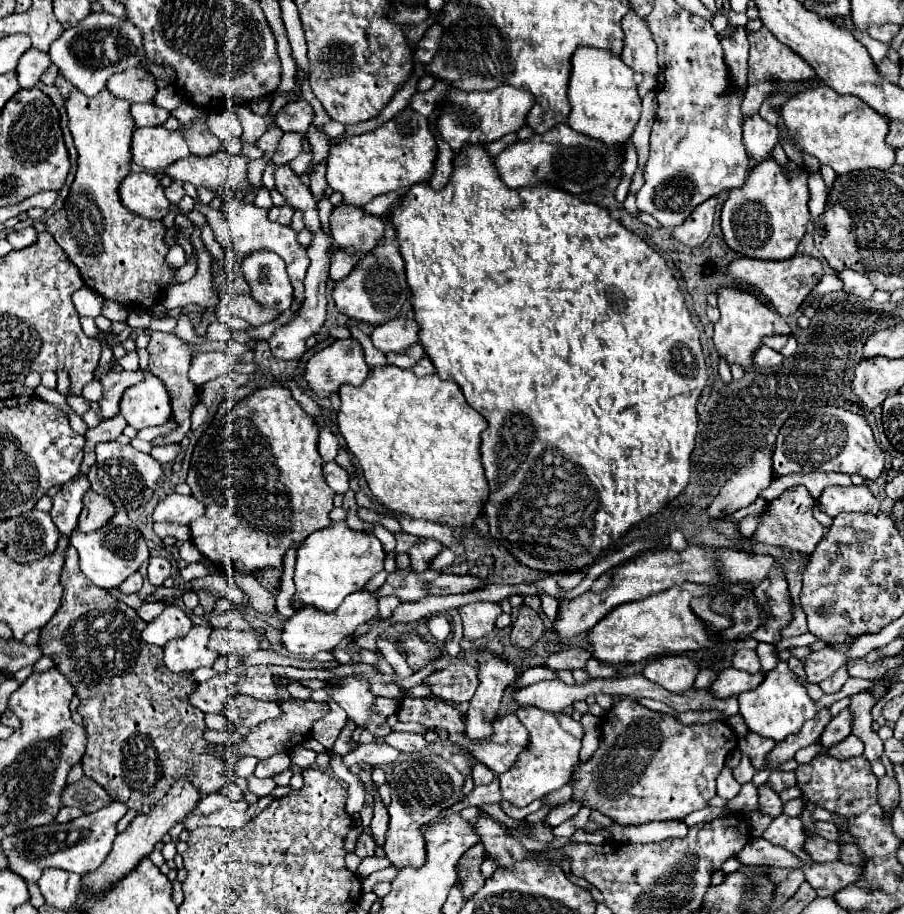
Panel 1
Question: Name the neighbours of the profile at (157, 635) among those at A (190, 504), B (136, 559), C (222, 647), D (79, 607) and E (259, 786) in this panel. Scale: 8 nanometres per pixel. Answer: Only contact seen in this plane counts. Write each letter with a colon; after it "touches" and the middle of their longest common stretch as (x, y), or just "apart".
A: apart
B: apart
C: apart
D: touches (147, 641)
E: apart

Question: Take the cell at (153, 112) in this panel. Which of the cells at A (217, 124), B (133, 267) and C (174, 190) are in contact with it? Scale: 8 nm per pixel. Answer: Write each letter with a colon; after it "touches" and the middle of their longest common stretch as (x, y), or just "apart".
A: apart
B: touches (132, 116)
C: apart

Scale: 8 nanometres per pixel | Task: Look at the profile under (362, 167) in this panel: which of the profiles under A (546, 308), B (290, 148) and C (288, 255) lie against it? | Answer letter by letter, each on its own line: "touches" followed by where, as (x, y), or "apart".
A: touches (419, 183)
B: apart
C: apart

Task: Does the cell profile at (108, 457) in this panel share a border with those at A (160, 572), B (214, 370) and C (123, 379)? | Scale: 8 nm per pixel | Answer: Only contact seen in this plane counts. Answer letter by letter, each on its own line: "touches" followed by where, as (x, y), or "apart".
A: apart
B: apart
C: apart

